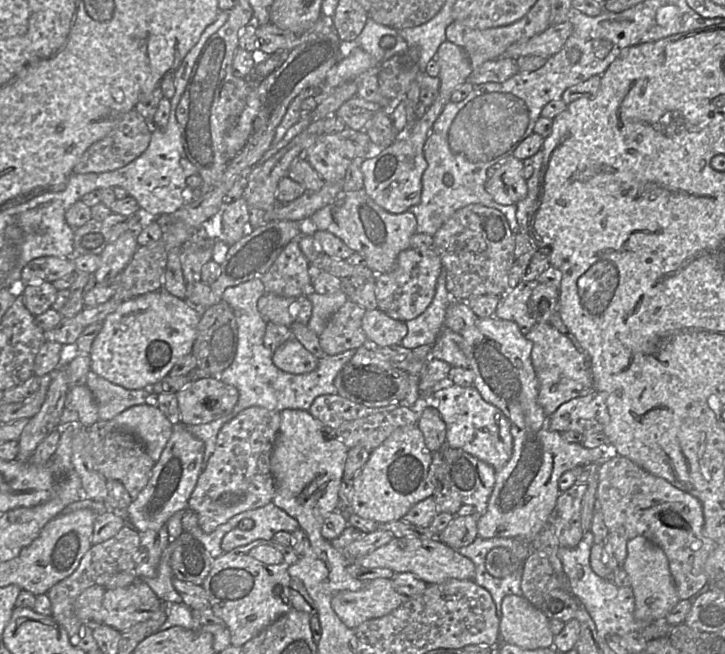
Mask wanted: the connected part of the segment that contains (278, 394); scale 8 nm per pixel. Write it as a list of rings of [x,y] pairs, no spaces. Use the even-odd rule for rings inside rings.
[[[255,278],[239,285],[228,287],[222,295],[222,300],[230,305],[236,318],[238,327],[237,350],[231,365],[217,377],[223,383],[237,388],[239,398],[228,415],[207,424],[185,425],[186,429],[193,436],[203,441],[205,445],[202,470],[214,452],[219,430],[242,410],[251,406],[259,406],[276,412],[281,412],[284,409],[308,411],[316,397],[337,394],[337,389],[334,385],[335,377],[355,355],[356,349],[350,349],[336,355],[325,355],[319,359],[316,369],[309,373],[292,374],[280,370],[273,363],[273,352],[265,347],[263,341],[267,321],[260,314],[257,303],[265,293],[263,282],[260,278]]]

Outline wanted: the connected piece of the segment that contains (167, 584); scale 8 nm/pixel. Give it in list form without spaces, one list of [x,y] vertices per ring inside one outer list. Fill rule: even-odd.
[[[171,540],[162,552],[156,575],[152,578],[137,579],[143,580],[165,604],[183,603],[182,597],[175,590],[172,583],[174,575],[170,566],[170,558],[173,550],[174,543],[173,540]]]

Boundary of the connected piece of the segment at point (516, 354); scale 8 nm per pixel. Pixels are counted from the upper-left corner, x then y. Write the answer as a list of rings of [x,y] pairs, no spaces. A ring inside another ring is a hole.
[[[496,317],[480,318],[470,328],[460,333],[463,338],[463,351],[469,361],[469,368],[474,372],[474,387],[482,398],[499,408],[510,422],[513,437],[513,451],[503,468],[496,471],[495,485],[490,495],[484,515],[477,516],[478,536],[481,538],[516,538],[530,545],[538,534],[549,524],[549,516],[556,505],[560,489],[560,476],[575,467],[599,464],[610,453],[606,448],[586,448],[581,444],[567,442],[558,431],[549,428],[549,417],[546,416],[537,401],[539,383],[532,364],[533,344],[523,335],[518,325],[509,320]]]

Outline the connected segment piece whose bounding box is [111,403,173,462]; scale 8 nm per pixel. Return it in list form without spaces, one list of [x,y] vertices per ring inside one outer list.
[[[154,404],[132,406],[111,419],[112,425],[135,436],[157,462],[172,435],[173,425]]]

